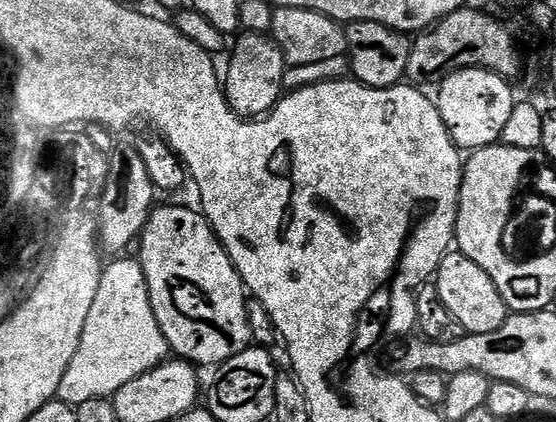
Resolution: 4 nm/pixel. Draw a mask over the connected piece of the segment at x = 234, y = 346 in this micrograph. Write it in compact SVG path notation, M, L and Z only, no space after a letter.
M156 205L137 239L137 250L138 246L137 260L145 272L153 316L157 316L157 324L165 336L168 351L176 359L199 368L214 368L252 345L250 316L247 315L249 294L243 285L243 277L198 209Z

